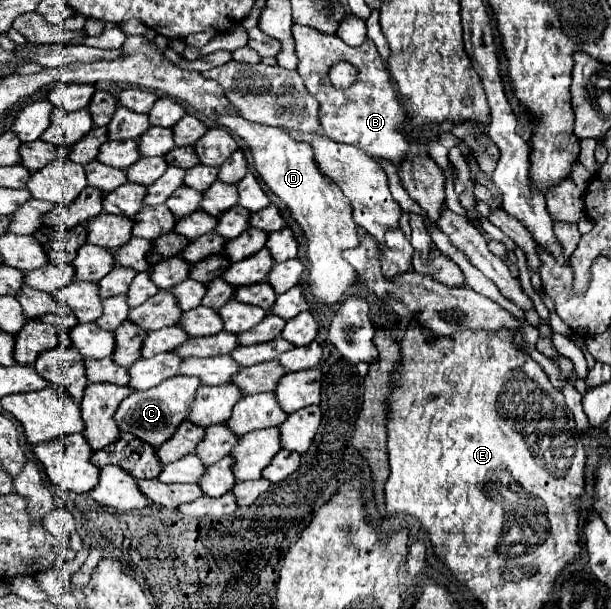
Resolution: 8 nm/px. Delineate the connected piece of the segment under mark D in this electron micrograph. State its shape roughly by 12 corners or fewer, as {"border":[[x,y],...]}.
{"border":[[225,113],[255,171],[309,241],[307,281],[329,307],[357,273],[347,197],[287,129]]}

